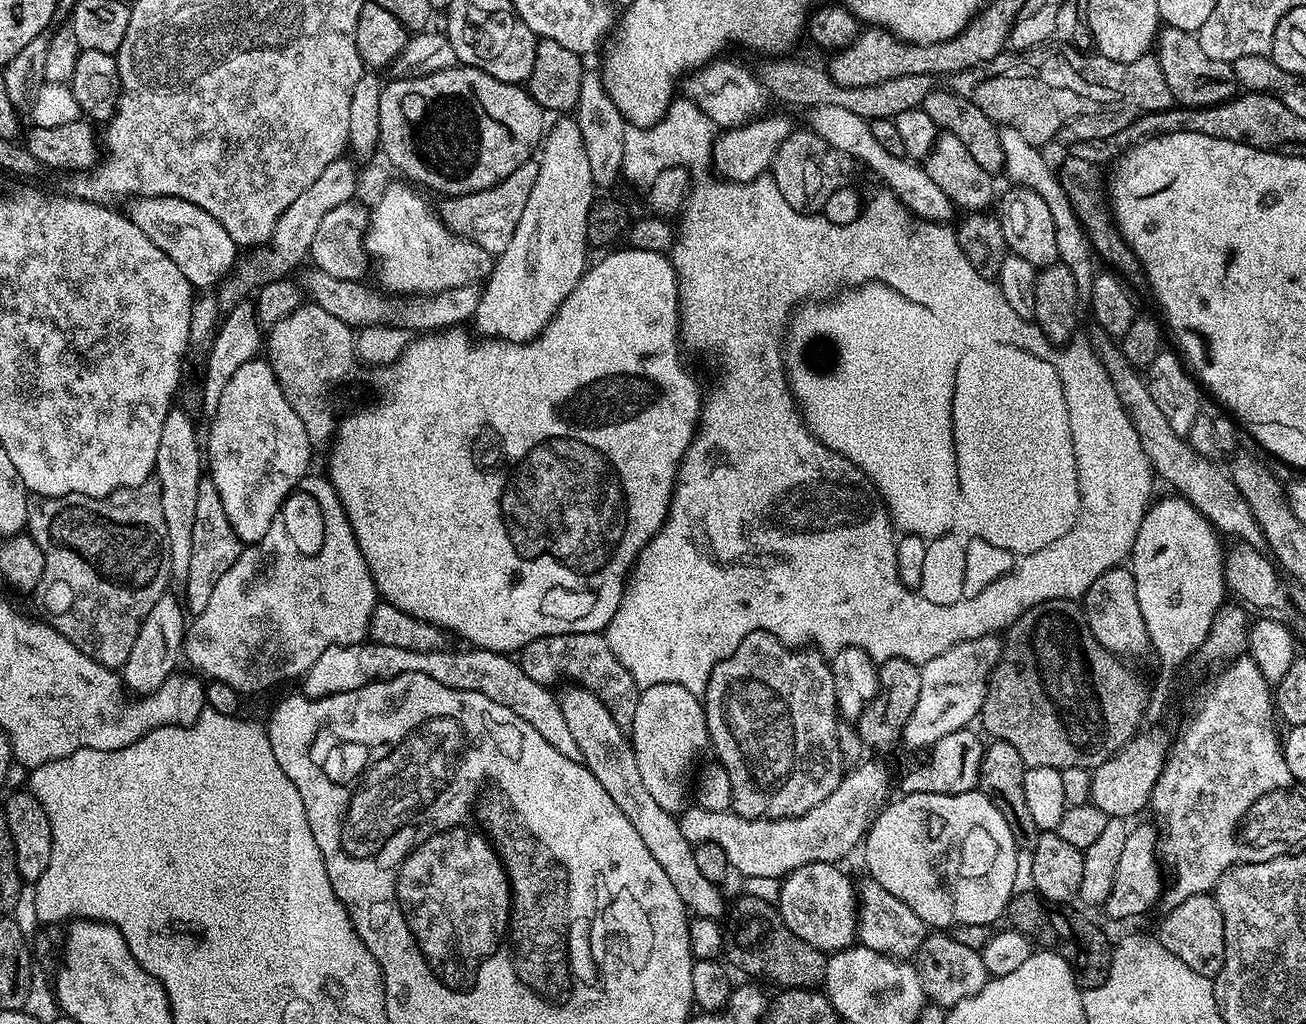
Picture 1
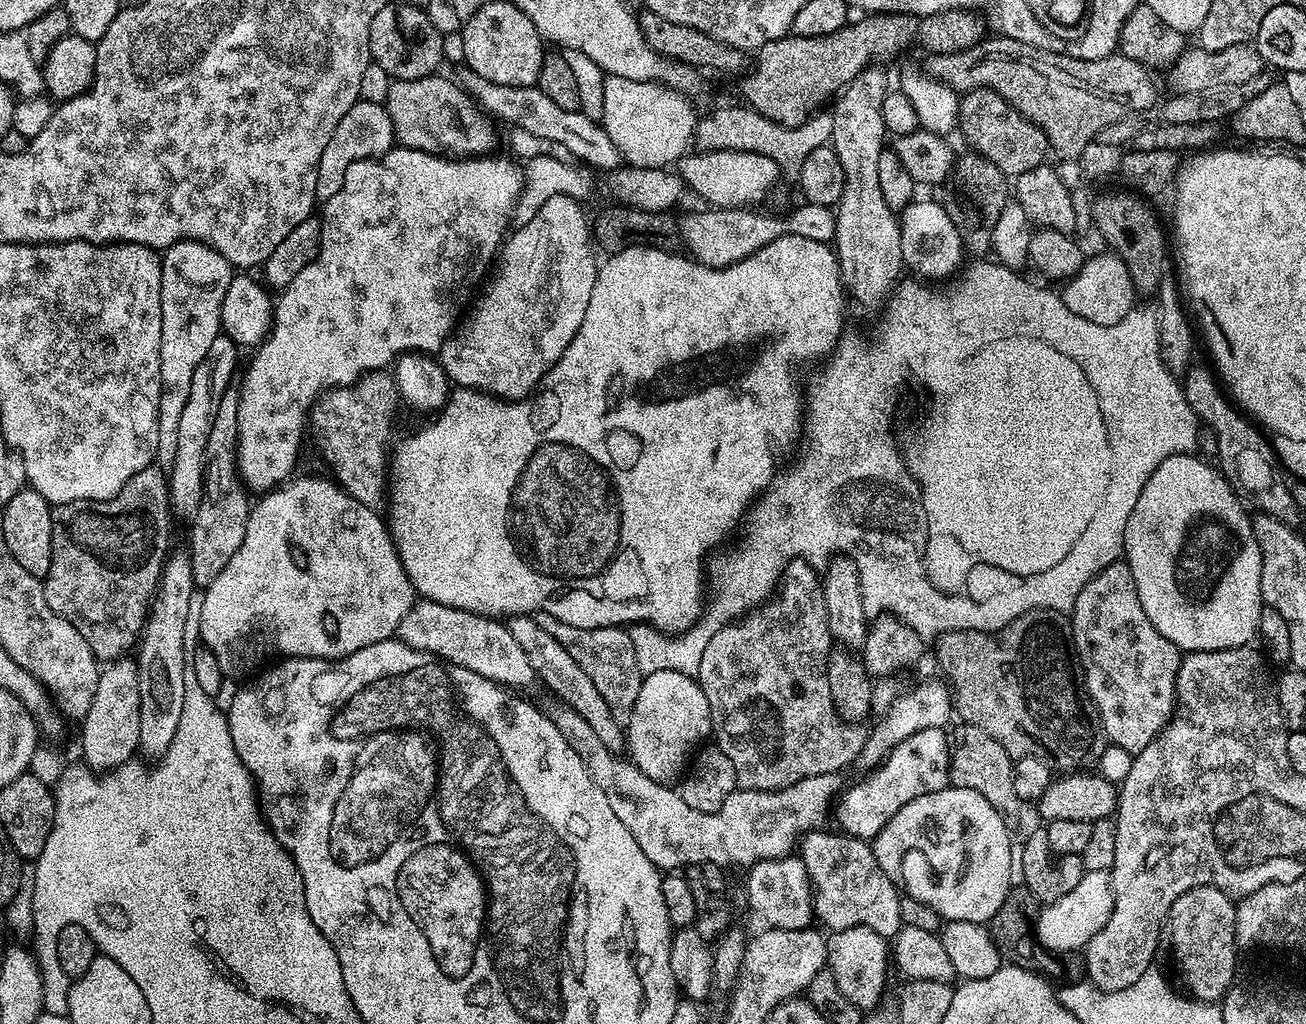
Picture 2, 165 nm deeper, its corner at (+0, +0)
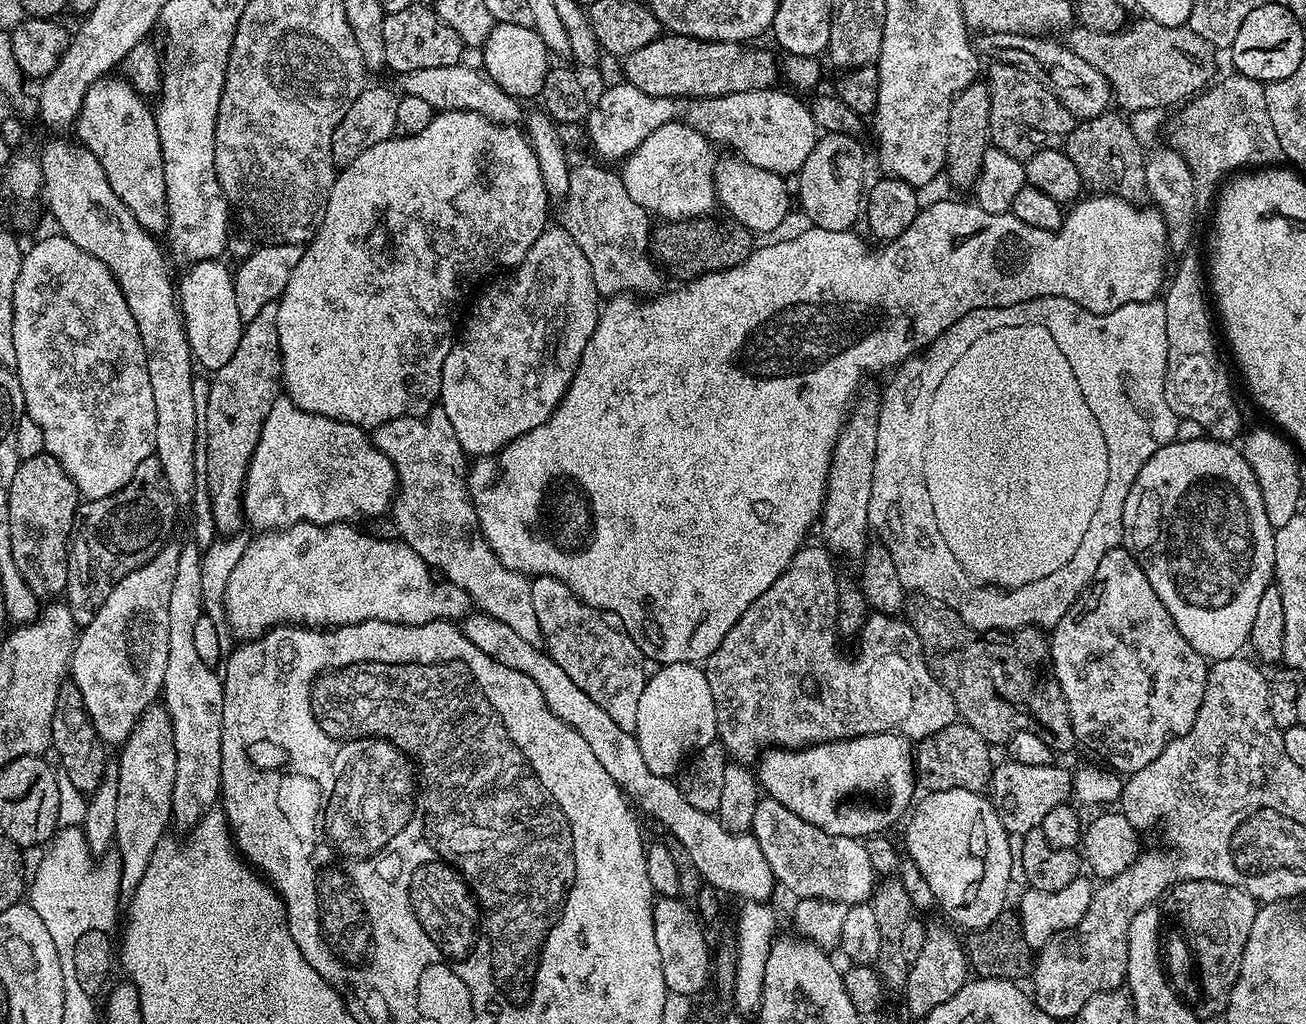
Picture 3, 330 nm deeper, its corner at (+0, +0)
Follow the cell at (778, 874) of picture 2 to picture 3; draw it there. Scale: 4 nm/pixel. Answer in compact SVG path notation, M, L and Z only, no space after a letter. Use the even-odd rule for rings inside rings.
M473 610L463 618L462 631L466 639L482 650L482 654L490 654L494 662L502 662L502 666L510 666L512 670L526 674L526 678L542 690L542 698L546 698L552 713L586 738L586 746L590 746L594 758L598 758L598 763L605 768L606 774L610 774L610 778L614 778L629 801L641 813L644 811L646 815L653 816L668 831L669 837L686 846L705 885L716 888L721 894L729 892L732 896L740 896L741 901L772 900L772 891L778 888L776 875L772 873L770 862L766 860L766 854L755 836L728 832L713 813L694 810L694 806L690 806L680 793L675 779L654 774L650 766L646 766L635 735L622 730L622 726L618 726L618 722L614 722L614 718L610 718L610 714L606 714L606 710L602 710L602 706L598 706L586 690L580 689L570 679L570 674L566 674L566 670L562 670L562 666L558 666L558 662L554 662L541 645L525 642L515 630L506 626L506 622L498 622L479 610Z

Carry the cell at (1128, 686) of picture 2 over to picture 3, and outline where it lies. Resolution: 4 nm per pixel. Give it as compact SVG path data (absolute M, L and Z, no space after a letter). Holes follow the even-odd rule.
M1127 547L1109 550L1098 562L1098 570L1094 570L1088 585L1080 591L1080 597L1051 629L1050 647L1050 671L1066 698L1077 741L1097 752L1107 767L1121 774L1142 770L1142 766L1150 766L1162 754L1170 741L1194 726L1202 694L1206 694L1209 661L1182 638L1174 618L1170 618L1170 610L1162 606L1162 598L1154 594L1154 586L1150 586L1142 566L1138 566Z

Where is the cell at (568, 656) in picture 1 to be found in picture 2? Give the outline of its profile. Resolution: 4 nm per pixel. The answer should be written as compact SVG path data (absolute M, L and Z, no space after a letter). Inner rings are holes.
M543 614L536 616L538 626L547 630L570 650L570 658L586 670L586 678L598 686L598 694L606 698L606 706L616 715L617 720L624 722L632 715L634 702L638 702L641 675L638 670L638 658L634 658L634 642L630 642L630 634L623 627L618 628L579 628L570 626L566 622L556 620L552 616Z

